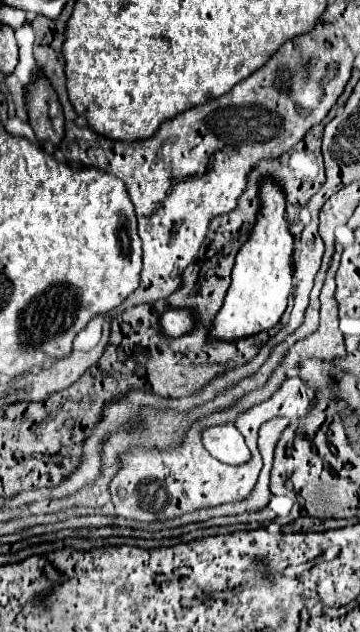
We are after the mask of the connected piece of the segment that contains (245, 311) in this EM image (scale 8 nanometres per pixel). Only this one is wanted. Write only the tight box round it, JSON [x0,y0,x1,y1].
[211,181,293,339]

